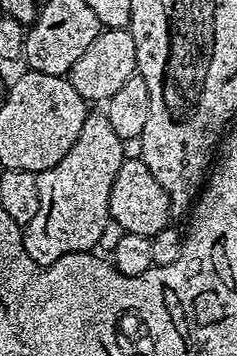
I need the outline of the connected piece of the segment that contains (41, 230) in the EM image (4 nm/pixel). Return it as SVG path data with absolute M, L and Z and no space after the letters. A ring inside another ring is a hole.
M88 112L81 135L77 135L77 143L69 147L69 155L37 175L41 204L37 207L37 215L33 215L22 230L23 250L29 259L38 265L52 265L65 255L86 253L98 246L101 231L105 231L111 220L109 191L125 159L123 149L125 143L117 131L113 131L106 112Z

